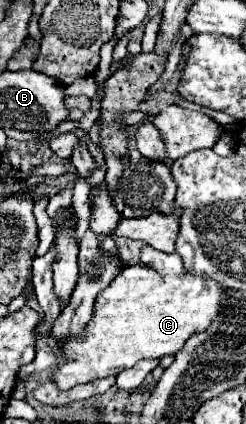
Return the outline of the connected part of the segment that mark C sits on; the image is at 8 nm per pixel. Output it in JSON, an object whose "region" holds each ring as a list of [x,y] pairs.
{"region":[[[144,264],[126,266],[112,280],[112,284],[98,294],[92,320],[88,322],[84,334],[64,344],[66,358],[52,374],[52,380],[60,390],[68,390],[80,382],[90,382],[104,376],[116,376],[122,370],[132,368],[138,360],[152,360],[152,358],[160,360],[166,354],[180,352],[190,336],[204,332],[212,324],[212,320],[220,314],[222,294],[224,288],[216,280],[206,280],[190,272],[184,272],[182,276],[160,276],[152,266],[144,266]]]}

